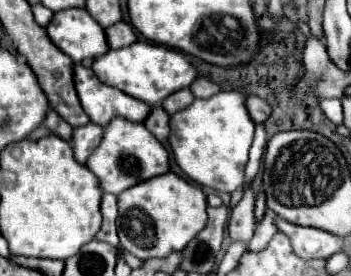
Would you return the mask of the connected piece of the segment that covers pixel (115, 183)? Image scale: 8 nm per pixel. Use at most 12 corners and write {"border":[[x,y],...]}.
{"border":[[125,117],[103,125],[87,167],[119,195],[169,171],[169,153]]}

